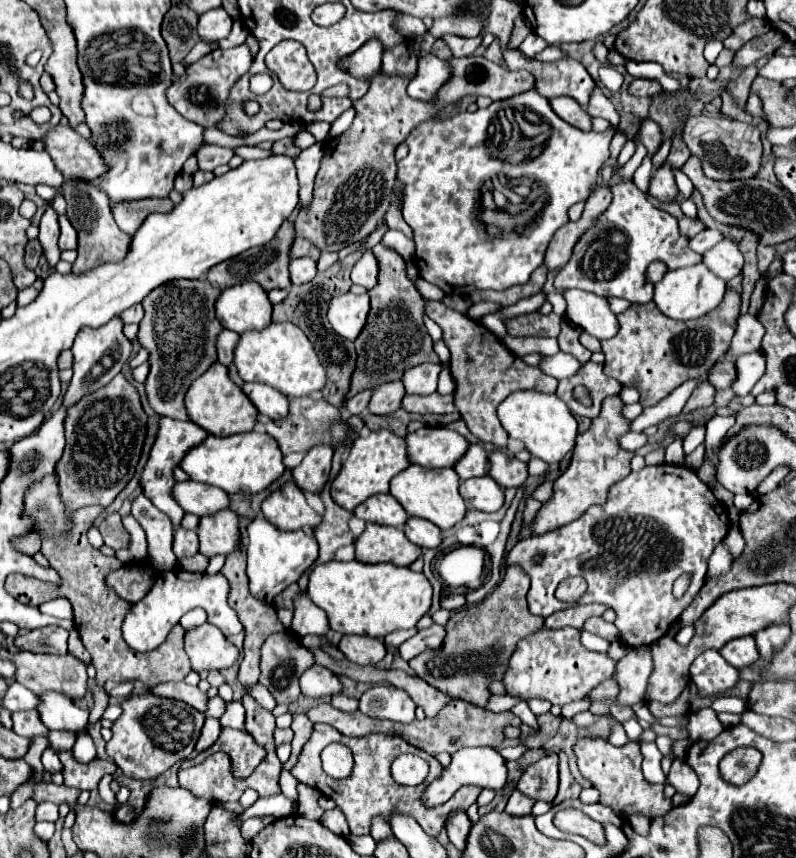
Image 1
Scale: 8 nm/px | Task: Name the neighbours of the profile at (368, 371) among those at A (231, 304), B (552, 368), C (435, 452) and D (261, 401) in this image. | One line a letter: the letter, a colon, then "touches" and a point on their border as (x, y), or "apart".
A: apart
B: apart
C: apart
D: apart

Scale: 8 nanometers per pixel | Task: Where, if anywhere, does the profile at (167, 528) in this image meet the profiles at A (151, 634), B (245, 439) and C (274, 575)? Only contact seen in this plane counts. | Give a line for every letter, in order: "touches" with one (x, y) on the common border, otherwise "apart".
A: touches (166, 569)
B: apart
C: apart

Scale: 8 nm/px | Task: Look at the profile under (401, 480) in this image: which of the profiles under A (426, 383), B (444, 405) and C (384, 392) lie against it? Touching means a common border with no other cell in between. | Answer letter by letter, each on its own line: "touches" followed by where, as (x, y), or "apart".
A: apart
B: apart
C: apart

